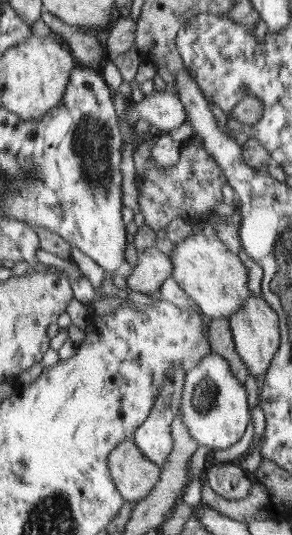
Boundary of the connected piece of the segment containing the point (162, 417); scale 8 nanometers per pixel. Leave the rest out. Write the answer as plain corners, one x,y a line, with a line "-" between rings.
176,368
166,376
164,387
157,396
149,418
132,436
144,455
157,465
166,464
174,448
172,424
181,406
186,372

